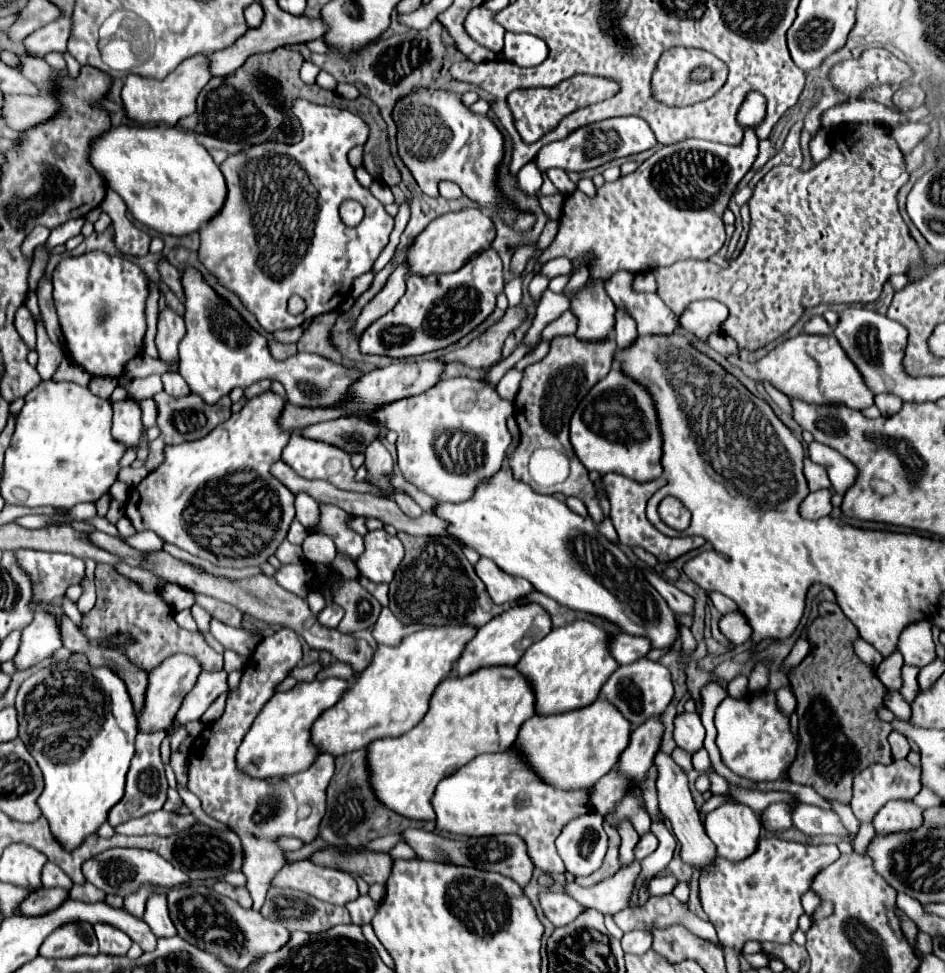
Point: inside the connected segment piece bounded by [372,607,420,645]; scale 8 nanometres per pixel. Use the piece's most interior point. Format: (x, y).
(389, 631)

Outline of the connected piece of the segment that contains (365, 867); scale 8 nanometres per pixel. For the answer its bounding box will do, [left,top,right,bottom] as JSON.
[312,847,392,885]

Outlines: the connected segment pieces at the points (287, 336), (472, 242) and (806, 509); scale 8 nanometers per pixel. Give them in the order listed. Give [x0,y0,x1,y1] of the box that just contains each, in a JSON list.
[[274,318,313,344],[408,209,496,275],[800,491,832,519]]

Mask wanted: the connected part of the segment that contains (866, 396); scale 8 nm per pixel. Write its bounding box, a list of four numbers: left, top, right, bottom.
[740,333,874,409]

